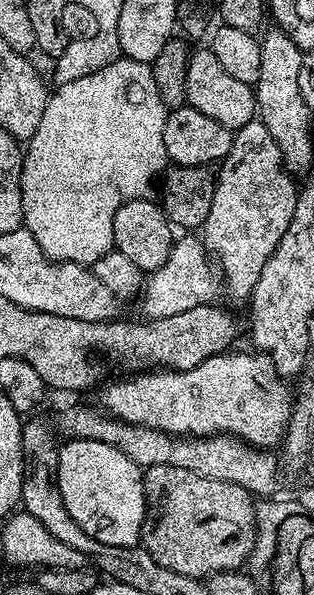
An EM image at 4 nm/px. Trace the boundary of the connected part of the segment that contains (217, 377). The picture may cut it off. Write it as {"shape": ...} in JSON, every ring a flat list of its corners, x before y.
{"shape":[[229,349,222,355,211,355,206,361,202,361,202,365,194,365,194,369,189,371,169,371,167,369,144,369,139,373,129,374,128,379,120,379,117,383,112,383,109,387,101,386,100,403,99,406,103,408,107,414,114,419,120,419,123,423,133,423,134,425,142,425,150,429,158,429,165,431,168,435,182,435,185,437,207,437,209,435,235,435,238,439,243,439,244,442,249,443,252,447,261,449,272,449,281,442,282,432,285,430,285,424,292,418,292,408,294,395,293,392,288,392,285,376,279,375,276,372,276,366,270,361,268,355,261,355,259,353,251,353,247,355,244,351,236,351,237,349]]}

